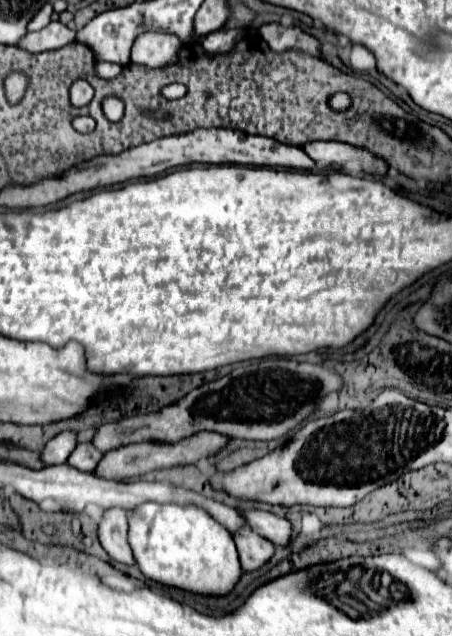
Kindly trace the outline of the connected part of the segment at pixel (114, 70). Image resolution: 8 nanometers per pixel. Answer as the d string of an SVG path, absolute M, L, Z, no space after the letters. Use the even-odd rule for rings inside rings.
M96 63L96 71L98 71L98 75L102 75L102 77L118 77L120 75L120 71L122 71L122 67L118 65L118 63Z

